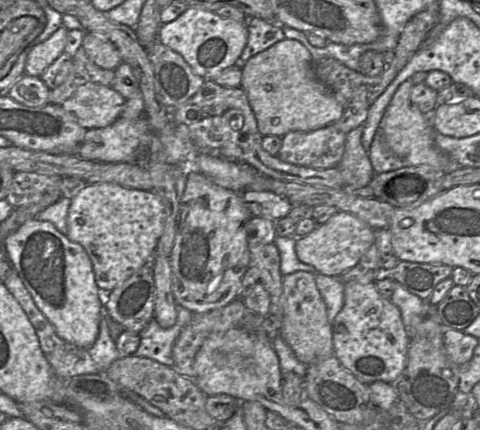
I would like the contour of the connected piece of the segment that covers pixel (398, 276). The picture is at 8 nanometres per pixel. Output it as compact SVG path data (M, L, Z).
M398 261L391 270L381 270L410 293L427 301L434 287L450 278L453 267L445 264Z

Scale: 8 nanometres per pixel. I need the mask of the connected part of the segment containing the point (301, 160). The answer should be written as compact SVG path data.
M333 124L310 132L289 132L282 137L277 155L282 161L294 165L333 168L342 159L346 136Z

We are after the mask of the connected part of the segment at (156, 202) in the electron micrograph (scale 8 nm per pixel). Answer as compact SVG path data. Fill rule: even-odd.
M95 183L95 184L84 184L78 188L71 196L71 204L67 215L67 226L68 232L67 237L75 242L79 243L87 252L95 274L95 281L99 289L112 292L115 288L120 286L124 281L126 281L135 272L140 270L147 262L151 262L154 257L158 241L163 233L165 225L166 213L164 206L161 202L160 197L151 191L137 190L132 188L127 188L119 184L114 183Z

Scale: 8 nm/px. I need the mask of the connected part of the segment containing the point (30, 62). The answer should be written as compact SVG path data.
M61 26L48 39L30 50L24 74L40 77L43 72L64 52L69 30Z

